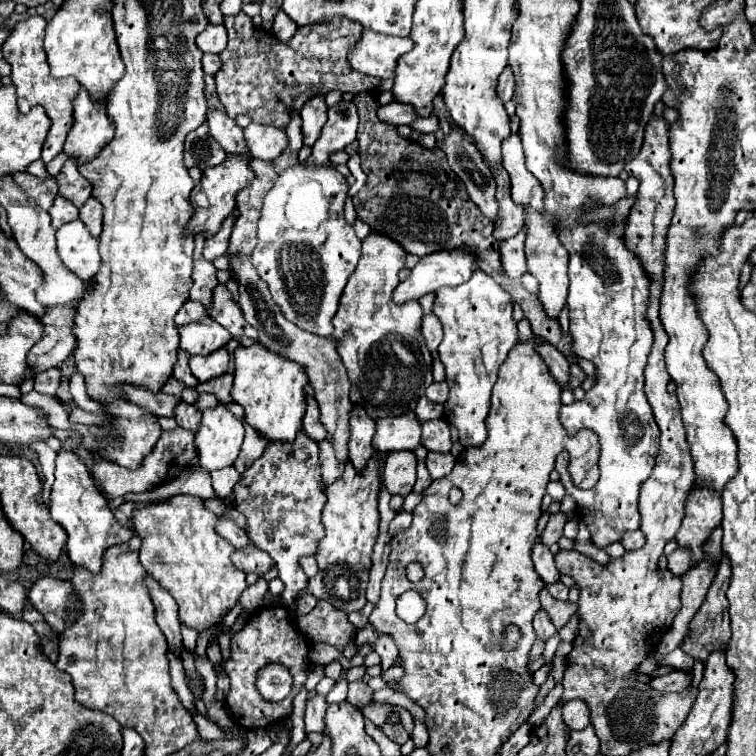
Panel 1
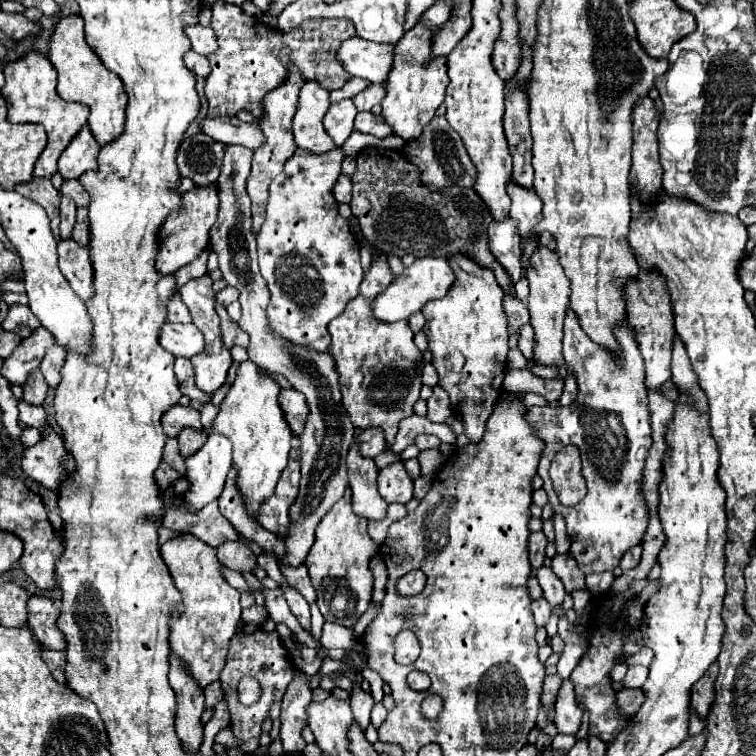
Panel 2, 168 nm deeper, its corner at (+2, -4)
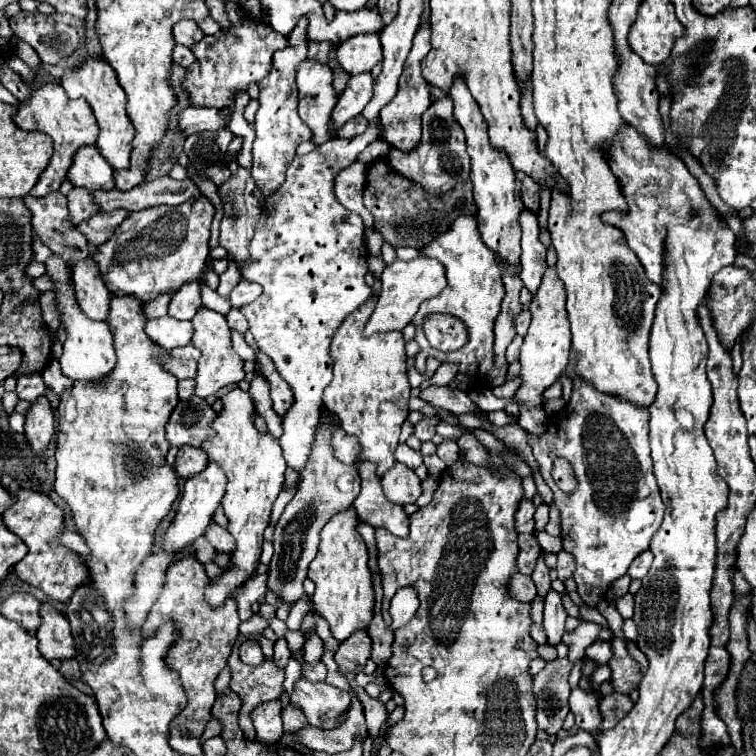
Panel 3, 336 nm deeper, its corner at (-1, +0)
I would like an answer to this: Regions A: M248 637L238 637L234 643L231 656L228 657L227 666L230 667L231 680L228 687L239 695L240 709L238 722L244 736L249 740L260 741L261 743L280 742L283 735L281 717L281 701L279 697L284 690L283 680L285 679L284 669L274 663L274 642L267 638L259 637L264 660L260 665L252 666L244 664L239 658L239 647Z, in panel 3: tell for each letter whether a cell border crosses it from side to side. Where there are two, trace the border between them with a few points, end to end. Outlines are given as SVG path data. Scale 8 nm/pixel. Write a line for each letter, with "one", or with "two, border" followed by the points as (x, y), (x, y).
A: two, border (278, 698), (261, 702), (249, 714), (256, 739)

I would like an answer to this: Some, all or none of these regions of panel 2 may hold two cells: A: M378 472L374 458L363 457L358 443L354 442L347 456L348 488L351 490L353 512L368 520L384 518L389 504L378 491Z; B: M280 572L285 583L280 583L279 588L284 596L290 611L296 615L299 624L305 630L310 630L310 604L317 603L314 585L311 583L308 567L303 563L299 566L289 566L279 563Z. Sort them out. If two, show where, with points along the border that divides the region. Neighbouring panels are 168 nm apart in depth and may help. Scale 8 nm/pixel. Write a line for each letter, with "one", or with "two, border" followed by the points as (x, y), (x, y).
A: one
B: two, border (285, 582), (291, 584), (309, 604)

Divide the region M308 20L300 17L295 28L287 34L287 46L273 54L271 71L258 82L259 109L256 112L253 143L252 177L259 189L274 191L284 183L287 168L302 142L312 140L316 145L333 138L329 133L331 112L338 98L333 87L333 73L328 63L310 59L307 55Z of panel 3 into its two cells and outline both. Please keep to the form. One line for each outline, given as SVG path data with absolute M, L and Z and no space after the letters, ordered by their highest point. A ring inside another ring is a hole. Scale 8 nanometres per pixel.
M300 17L295 28L287 34L287 46L273 54L271 71L258 82L259 109L256 112L254 129L255 142L253 143L252 177L259 189L265 192L274 191L284 183L287 168L296 156L296 149L302 142L312 140L309 126L304 124L298 114L298 88L296 88L296 73L298 65L306 59L308 40L306 29L308 20Z
M307 56L298 65L296 88L300 119L311 129L315 146L325 144L333 138L329 133L329 122L338 101L333 87L332 68L328 63Z

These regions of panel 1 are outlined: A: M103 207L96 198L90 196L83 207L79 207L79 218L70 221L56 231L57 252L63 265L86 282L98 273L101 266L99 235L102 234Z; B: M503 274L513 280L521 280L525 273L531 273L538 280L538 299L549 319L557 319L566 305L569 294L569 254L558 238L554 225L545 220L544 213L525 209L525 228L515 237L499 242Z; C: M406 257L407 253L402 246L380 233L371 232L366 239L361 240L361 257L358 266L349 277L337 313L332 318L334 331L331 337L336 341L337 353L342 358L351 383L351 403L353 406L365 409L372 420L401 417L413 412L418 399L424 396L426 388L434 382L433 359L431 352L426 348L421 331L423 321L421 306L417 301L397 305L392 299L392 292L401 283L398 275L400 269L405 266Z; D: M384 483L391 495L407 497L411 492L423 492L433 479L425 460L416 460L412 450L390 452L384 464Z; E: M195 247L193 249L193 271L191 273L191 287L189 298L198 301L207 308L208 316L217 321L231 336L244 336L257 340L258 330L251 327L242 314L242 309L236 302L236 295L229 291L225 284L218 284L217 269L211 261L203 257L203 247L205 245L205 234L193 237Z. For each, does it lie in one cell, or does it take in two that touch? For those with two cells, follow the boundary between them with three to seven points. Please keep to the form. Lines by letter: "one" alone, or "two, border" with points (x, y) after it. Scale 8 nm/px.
A: two, border (79, 217), (86, 229), (97, 238)
B: two, border (525, 227), (524, 255), (527, 272)
C: one
D: two, border (417, 460), (415, 463), (416, 477), (412, 488), (413, 491)
E: two, border (219, 284), (213, 289), (212, 301), (207, 308)

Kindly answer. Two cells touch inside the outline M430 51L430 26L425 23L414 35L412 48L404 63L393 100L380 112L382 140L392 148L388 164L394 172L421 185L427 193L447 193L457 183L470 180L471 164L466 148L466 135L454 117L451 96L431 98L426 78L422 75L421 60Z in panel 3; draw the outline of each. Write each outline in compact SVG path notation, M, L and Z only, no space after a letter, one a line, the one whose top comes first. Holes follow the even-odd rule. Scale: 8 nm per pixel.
M425 23L414 35L412 48L407 60L404 63L403 73L398 82L398 91L393 100L383 107L380 112L383 126L382 140L386 141L392 148L403 153L410 151L421 142L422 136L422 115L434 100L429 94L430 90L426 78L422 75L421 60L430 51L430 26Z
M451 96L435 99L422 115L421 142L410 153L391 148L388 164L394 172L409 181L421 185L427 193L447 193L457 183L470 180L471 164L466 148L466 135L454 117L454 103Z

